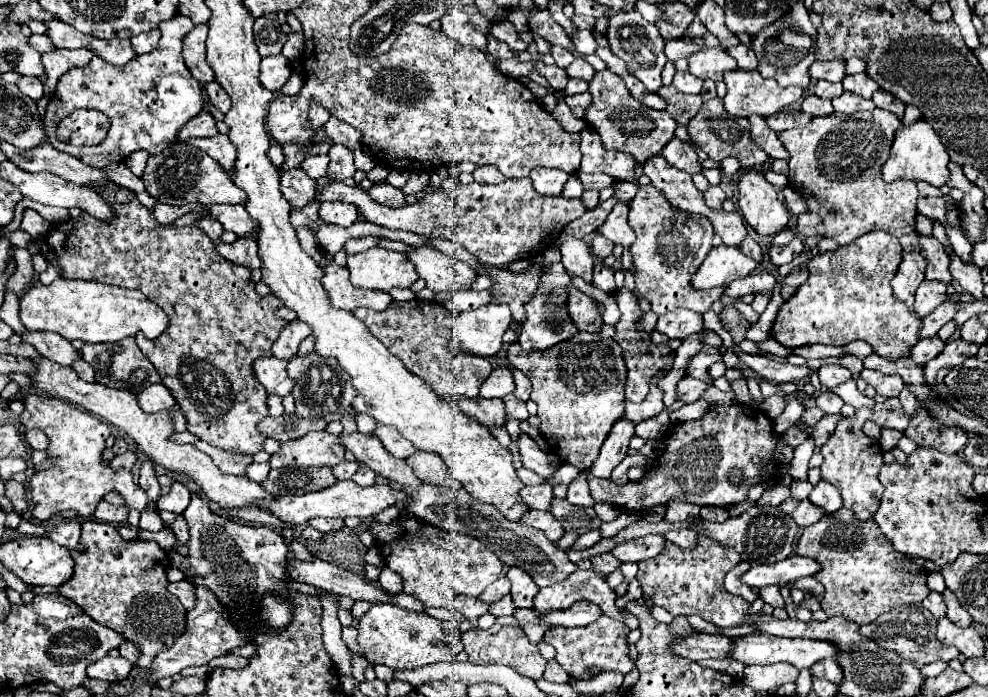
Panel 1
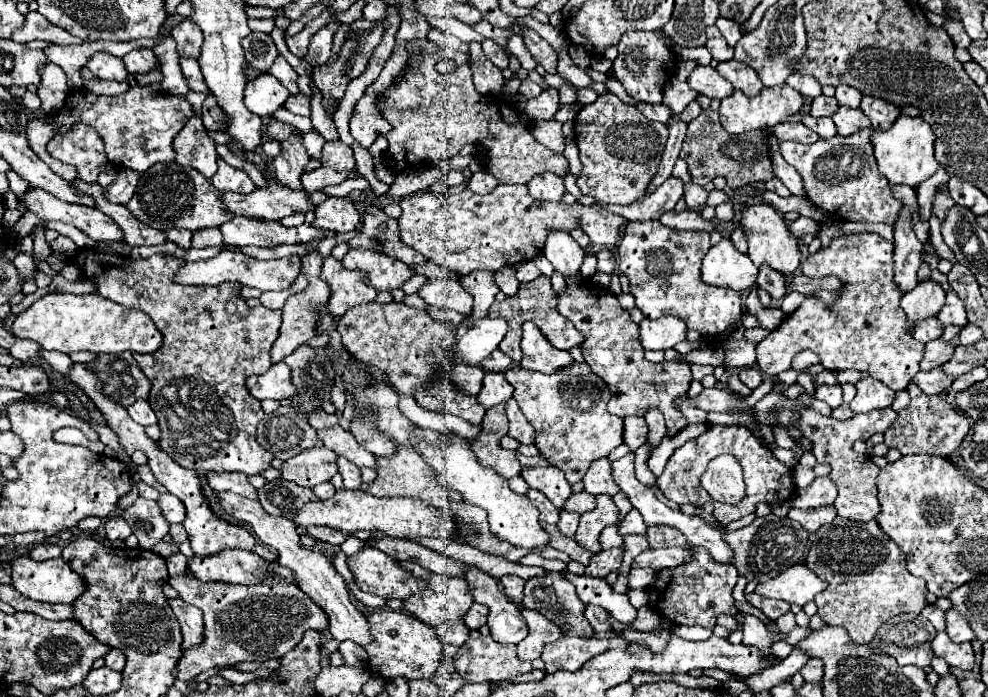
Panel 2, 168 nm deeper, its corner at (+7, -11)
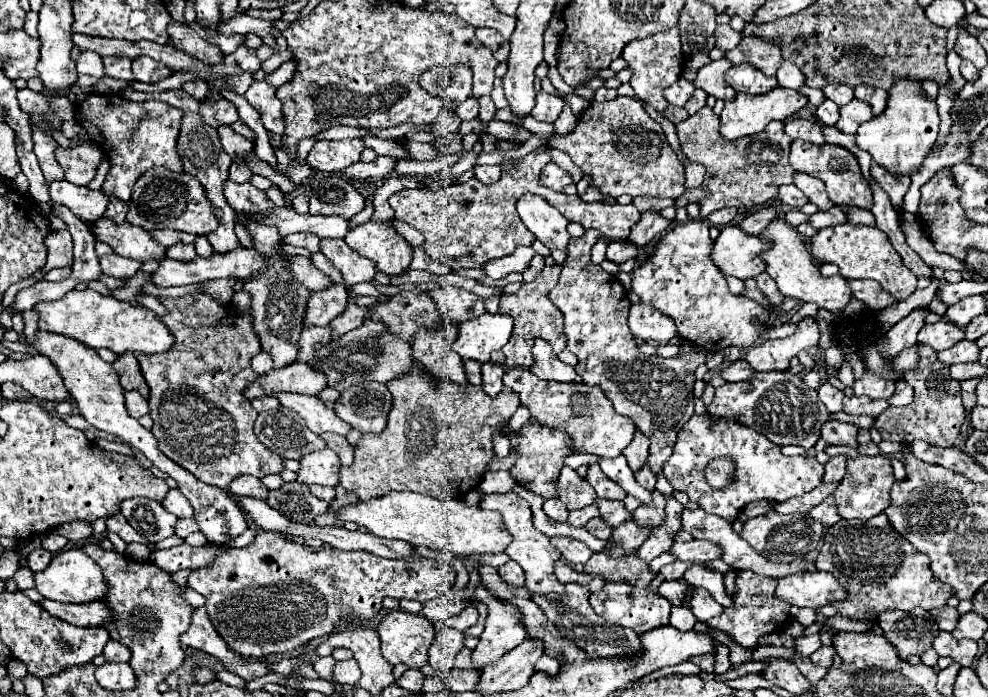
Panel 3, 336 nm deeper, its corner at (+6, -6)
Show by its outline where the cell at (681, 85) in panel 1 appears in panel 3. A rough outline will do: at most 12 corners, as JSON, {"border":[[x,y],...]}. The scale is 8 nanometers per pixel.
{"border":[[684,76],[664,90],[674,106],[684,106],[694,86]]}

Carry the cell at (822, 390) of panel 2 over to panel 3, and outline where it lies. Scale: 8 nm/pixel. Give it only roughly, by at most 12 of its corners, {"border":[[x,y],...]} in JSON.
{"border":[[826,382],[818,396],[830,414],[842,412],[844,392]]}

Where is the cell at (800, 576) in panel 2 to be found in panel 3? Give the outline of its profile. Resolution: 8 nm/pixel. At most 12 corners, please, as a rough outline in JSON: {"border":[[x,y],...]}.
{"border":[[800,572],[778,580],[776,596],[818,610],[846,600],[830,572]]}

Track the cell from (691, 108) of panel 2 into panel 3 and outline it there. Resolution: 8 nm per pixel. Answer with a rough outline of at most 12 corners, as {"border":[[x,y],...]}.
{"border":[[694,90],[694,96],[684,108],[688,114],[696,114],[706,106],[708,94],[704,90]]}

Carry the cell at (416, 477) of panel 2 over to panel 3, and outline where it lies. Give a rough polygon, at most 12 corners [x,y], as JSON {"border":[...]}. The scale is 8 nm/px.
{"border":[[412,370],[386,382],[386,430],[362,434],[340,484],[452,498],[480,484],[504,388]]}

